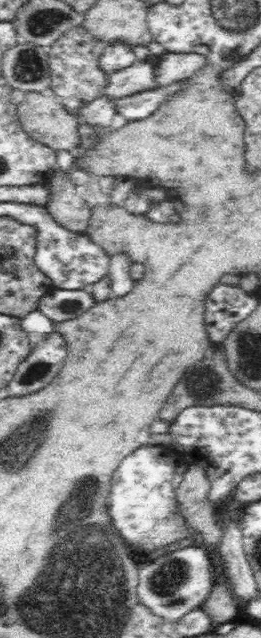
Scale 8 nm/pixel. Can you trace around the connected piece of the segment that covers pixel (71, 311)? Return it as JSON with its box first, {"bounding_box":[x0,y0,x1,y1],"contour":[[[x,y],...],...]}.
{"bounding_box":[37,290,94,325],"contour":[[[54,290],[42,296],[37,302],[37,310],[55,325],[69,320],[77,320],[79,316],[94,306],[93,299],[87,290]]]}

